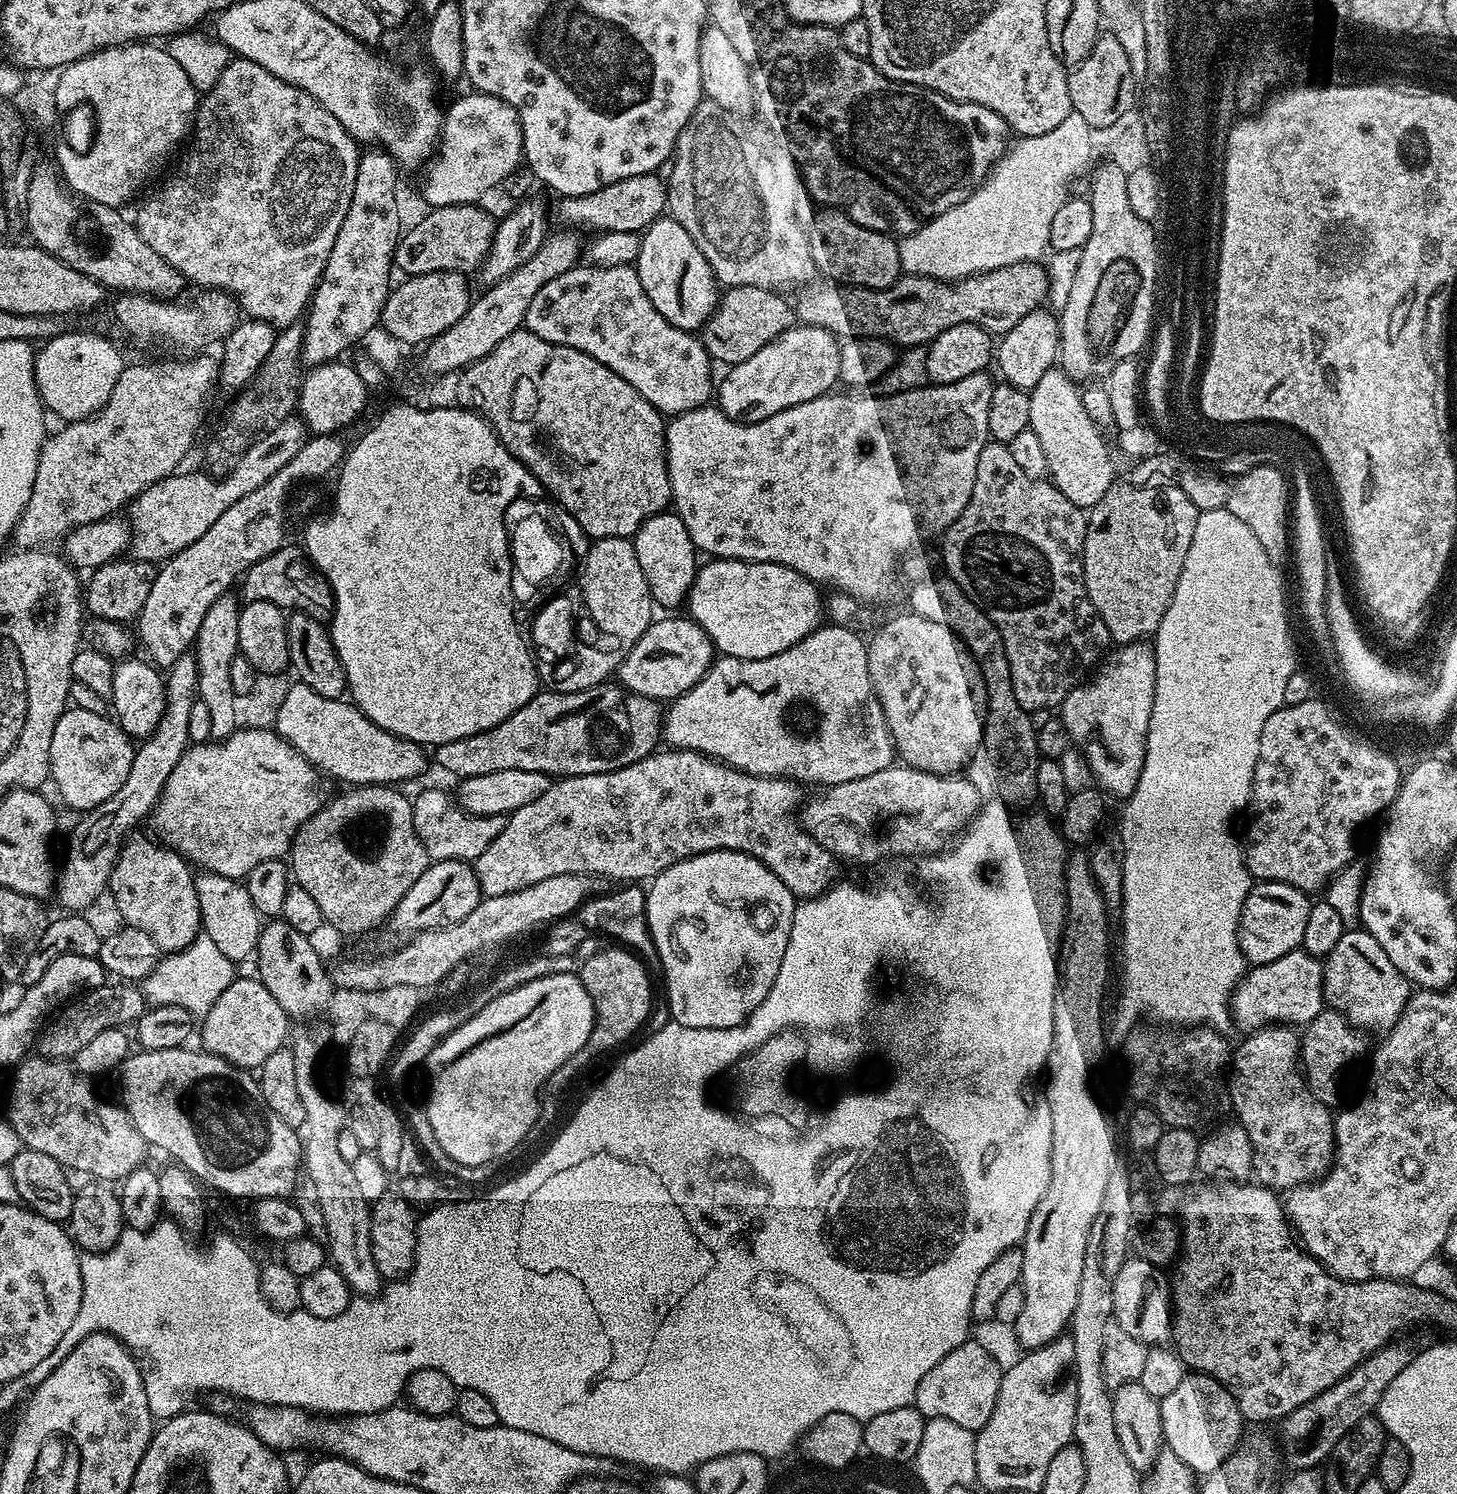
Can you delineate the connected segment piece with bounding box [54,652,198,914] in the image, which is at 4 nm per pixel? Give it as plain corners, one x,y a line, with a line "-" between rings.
187,652
167,669
165,675
164,716
158,726
143,737
144,744
135,749
130,762
130,774
126,782
106,802
79,817
76,829
68,840
68,853
64,856
64,869
59,869
54,880
54,896
60,899
61,909
72,914
80,914
96,900
96,895
107,889
108,879
118,862
120,848
132,828
140,819
147,817
160,801
162,790
178,762
188,751
190,741
190,706
198,698
197,662
193,653

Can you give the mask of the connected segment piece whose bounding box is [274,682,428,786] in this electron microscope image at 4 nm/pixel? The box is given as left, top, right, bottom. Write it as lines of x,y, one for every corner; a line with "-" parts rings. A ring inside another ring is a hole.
293,682
290,686
286,702
282,702
278,710
274,731
289,746
303,754
313,768
336,780
345,780
348,786
400,786
403,780
412,780
428,768
425,749
421,745
415,744
413,740
403,740
368,720
347,699
322,698
322,694
314,694
310,686
299,682

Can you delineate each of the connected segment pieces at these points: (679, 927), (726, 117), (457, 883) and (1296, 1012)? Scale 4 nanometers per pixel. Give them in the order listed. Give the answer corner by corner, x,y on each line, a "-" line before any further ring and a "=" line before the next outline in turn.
744,850
691,856
658,873
650,887
646,892
648,928
668,983
671,1019
687,1028
739,1028
770,994
770,986
778,978
782,954
790,942
797,897
762,861
=
701,99
694,114
690,114
690,122
686,122
678,134
667,172
667,215
694,238
694,246
702,250
721,285
785,290
791,284
803,286
809,280
817,279
808,233
796,217
796,195
802,192
800,173
788,141
775,128
756,118
730,114
730,110
722,110
722,106
713,100
=
438,860
429,863
427,870
406,890
402,902
392,911
386,921
396,936
408,938
418,932
428,932
432,928
445,928
470,914
474,906
478,906
482,899
480,883
476,878
473,865
463,860
=
1303,950
1282,954
1282,958
1274,958
1274,962
1249,967
1230,993
1231,1023
1237,1024
1244,1034
1271,1024
1307,1026
1325,1008
1321,957

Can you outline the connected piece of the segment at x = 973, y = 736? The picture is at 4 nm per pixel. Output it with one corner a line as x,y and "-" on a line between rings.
905,610
901,616
888,620
867,641
868,665
872,685
884,711
892,735
894,752
905,765
929,772
935,776
951,776
975,754
984,743
984,714
988,711
986,682
978,662
970,650
942,622
922,618
916,612

